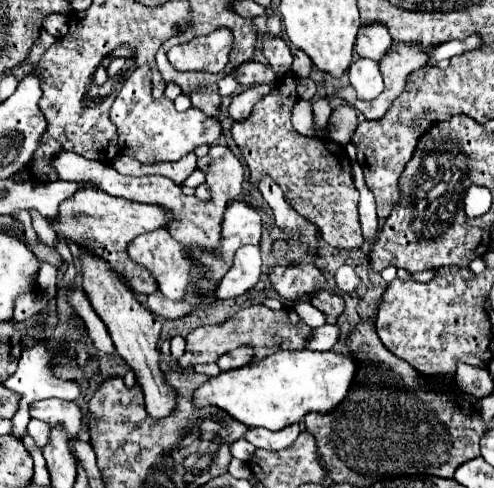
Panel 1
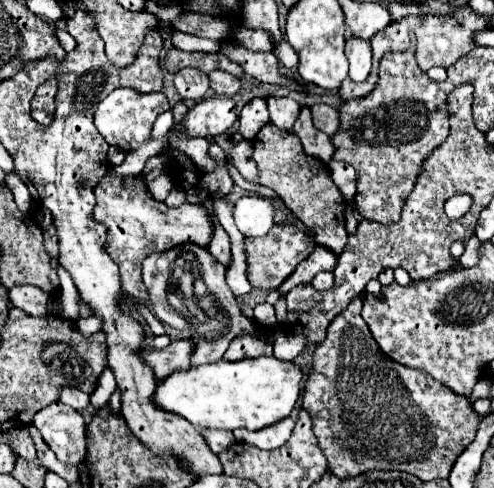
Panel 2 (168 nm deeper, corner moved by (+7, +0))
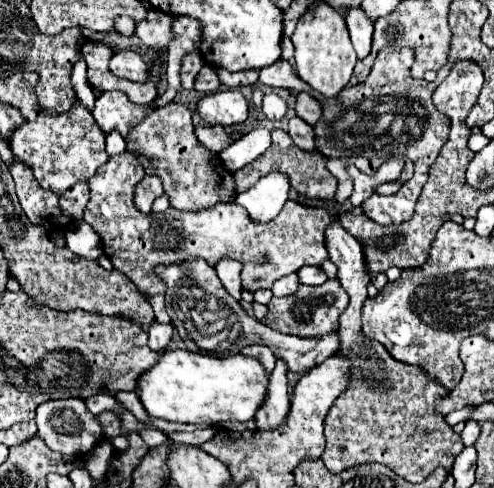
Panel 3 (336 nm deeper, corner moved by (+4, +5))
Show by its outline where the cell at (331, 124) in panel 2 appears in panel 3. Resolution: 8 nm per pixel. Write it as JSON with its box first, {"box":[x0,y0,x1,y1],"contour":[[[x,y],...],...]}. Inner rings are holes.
{"box":[296,93,322,125],"contour":[[[298,93],[296,95],[296,115],[300,119],[304,119],[308,125],[316,125],[316,121],[320,121],[322,117],[322,109],[320,109],[320,103],[310,97],[308,93]]]}

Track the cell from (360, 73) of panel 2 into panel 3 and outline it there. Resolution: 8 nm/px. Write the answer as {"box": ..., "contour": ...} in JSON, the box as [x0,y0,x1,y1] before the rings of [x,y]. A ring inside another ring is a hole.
{"box":[344,7,374,59],"contour":[[[348,7],[344,19],[346,19],[348,31],[350,31],[350,39],[354,43],[354,49],[358,53],[358,59],[364,59],[370,53],[374,23],[360,7]]]}

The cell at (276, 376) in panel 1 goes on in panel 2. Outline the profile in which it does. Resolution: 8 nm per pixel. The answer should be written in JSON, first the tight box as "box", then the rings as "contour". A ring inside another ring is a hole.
{"box":[155,356,305,430],"contour":[[[261,356],[253,360],[225,362],[177,370],[161,380],[155,392],[155,404],[163,410],[183,416],[197,428],[221,430],[261,430],[287,418],[301,396],[301,382],[305,380],[301,366],[293,362],[279,362],[275,356]]]}

